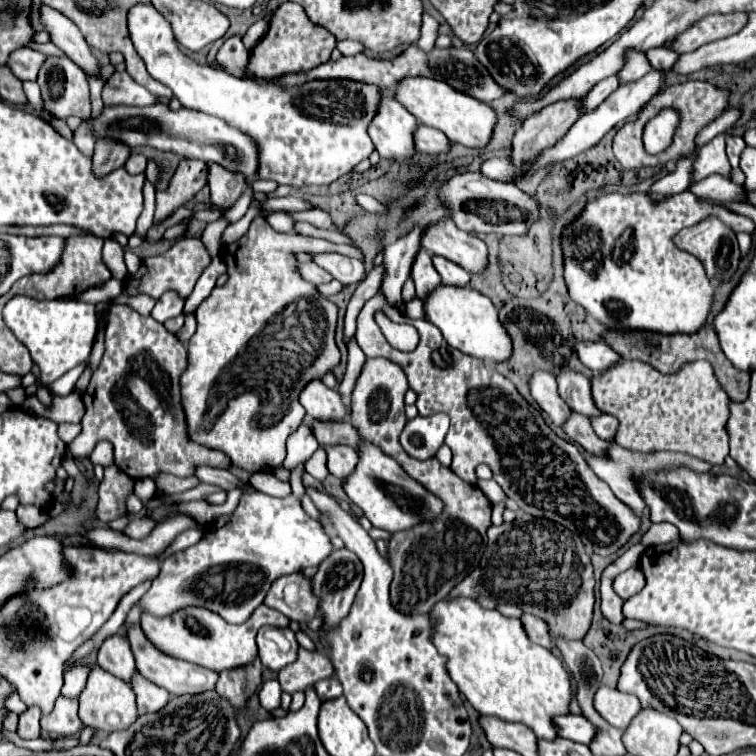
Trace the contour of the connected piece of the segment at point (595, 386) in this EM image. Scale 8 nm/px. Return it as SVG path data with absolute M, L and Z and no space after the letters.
M620 360L614 366L606 368L602 374L596 374L592 378L592 398L600 412L618 418L616 442L628 450L638 450L638 452L682 450L716 466L724 464L724 458L728 456L726 422L730 418L730 398L716 382L712 366L706 360L688 362L674 374L662 374L644 362Z

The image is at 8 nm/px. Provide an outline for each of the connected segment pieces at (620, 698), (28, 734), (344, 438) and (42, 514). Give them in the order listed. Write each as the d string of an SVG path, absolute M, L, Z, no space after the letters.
M600 686L594 696L594 708L614 728L626 730L630 720L640 712L640 702L632 694L618 692L616 688Z
M30 706L22 716L20 716L20 724L18 724L18 734L22 738L38 738L40 736L40 716L42 712L38 710L38 706Z
M306 420L308 426L314 430L314 436L318 440L318 444L322 446L336 446L336 444L346 444L352 448L358 448L360 436L354 430L354 426L344 420L344 422L314 422L314 420Z
M18 506L16 516L18 516L18 522L30 530L30 528L42 526L48 520L48 510L42 510L38 506Z

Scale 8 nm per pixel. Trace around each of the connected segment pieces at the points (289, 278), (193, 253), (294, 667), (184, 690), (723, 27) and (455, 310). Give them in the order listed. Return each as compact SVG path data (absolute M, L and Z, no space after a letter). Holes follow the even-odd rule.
M256 216L248 228L248 232L242 236L242 242L224 246L222 260L228 266L228 282L220 288L214 288L212 294L200 304L196 310L198 330L188 340L188 366L180 376L180 396L182 396L182 408L188 422L188 434L192 442L198 442L200 446L220 450L224 452L232 466L238 466L246 472L266 472L270 468L276 468L286 458L286 438L300 426L304 418L304 408L298 402L298 396L302 388L314 380L320 378L328 370L332 370L340 362L340 352L334 342L334 328L336 328L336 314L338 308L322 298L316 292L316 286L302 280L296 272L296 258L294 252L314 252L321 247L331 247L331 252L364 260L361 250L349 245L335 245L324 239L302 236L302 234L282 234L272 230L262 216ZM300 298L314 300L326 320L326 332L320 346L320 352L316 356L304 356L298 352L288 352L288 346L274 346L270 338L266 338L264 328L270 324L270 320L284 312L284 308L292 302L298 302Z
M182 238L164 254L144 258L140 264L140 270L134 276L126 278L124 294L150 294L154 300L158 300L164 292L174 290L180 298L188 298L194 290L196 280L200 278L202 270L208 264L210 264L210 252L202 244L202 240L200 238Z
M300 648L296 662L278 672L278 682L284 692L294 694L298 690L304 690L306 686L314 686L318 680L332 676L332 672L334 668L324 652L310 652Z
M130 626L130 630L126 630L128 642L132 646L132 654L136 660L136 670L148 678L150 682L166 688L172 696L180 696L180 694L200 694L206 690L214 690L218 674L212 670L206 670L202 666L194 666L190 662L182 662L178 658L170 658L170 654L162 654L162 650L154 650L154 644L146 638L146 634L142 634L140 626Z
M734 12L734 14L708 14L702 20L694 22L696 26L690 26L686 32L678 34L678 38L672 40L670 48L676 54L692 52L700 48L702 44L708 44L712 40L720 40L726 36L736 34L746 26L746 12Z
M440 284L434 292L426 294L422 300L424 304L424 314L426 318L440 328L444 340L452 346L458 348L464 354L482 358L482 360L494 360L494 362L504 362L512 356L512 342L508 332L498 320L498 310L494 304L480 294L478 290L470 286L446 286Z

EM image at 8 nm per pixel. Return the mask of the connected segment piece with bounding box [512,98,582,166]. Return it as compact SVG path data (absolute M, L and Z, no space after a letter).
M576 98L554 102L532 114L514 134L512 160L520 166L522 162L540 154L540 150L554 146L580 116L580 100Z

